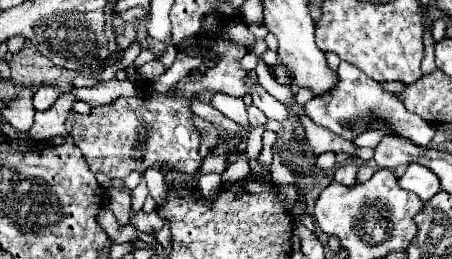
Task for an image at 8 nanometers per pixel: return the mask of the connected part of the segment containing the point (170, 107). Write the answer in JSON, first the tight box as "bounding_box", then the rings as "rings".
{"bounding_box":[71,37,289,179],"rings":[[[217,37],[215,49],[219,55],[219,63],[211,69],[207,69],[205,75],[189,75],[181,83],[175,85],[165,95],[151,93],[147,89],[141,89],[143,97],[123,97],[117,99],[111,105],[95,107],[91,115],[77,115],[75,127],[71,129],[73,143],[83,151],[85,161],[89,163],[89,169],[93,173],[101,171],[109,179],[123,179],[131,171],[145,173],[151,165],[169,165],[169,169],[181,171],[181,173],[195,173],[199,165],[203,163],[199,155],[199,133],[193,129],[193,111],[189,107],[191,97],[203,97],[205,93],[227,93],[233,97],[245,97],[247,93],[253,99],[253,105],[259,107],[267,119],[285,121],[289,111],[283,103],[279,103],[275,97],[271,97],[259,83],[251,83],[249,71],[241,69],[241,59],[245,57],[247,49]]]}

